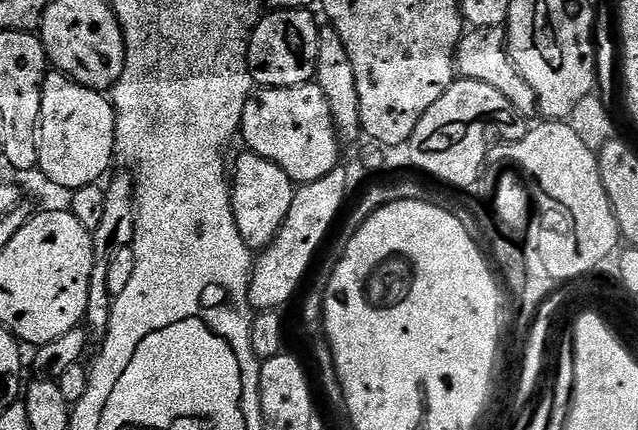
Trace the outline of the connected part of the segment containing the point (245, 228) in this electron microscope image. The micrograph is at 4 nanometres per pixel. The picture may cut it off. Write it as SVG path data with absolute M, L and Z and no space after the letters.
M242 151L235 161L232 161L232 184L230 187L230 202L236 219L236 227L240 231L240 239L252 251L261 251L274 242L284 219L288 219L288 207L292 207L292 199L296 182L276 163L264 159L249 151Z

